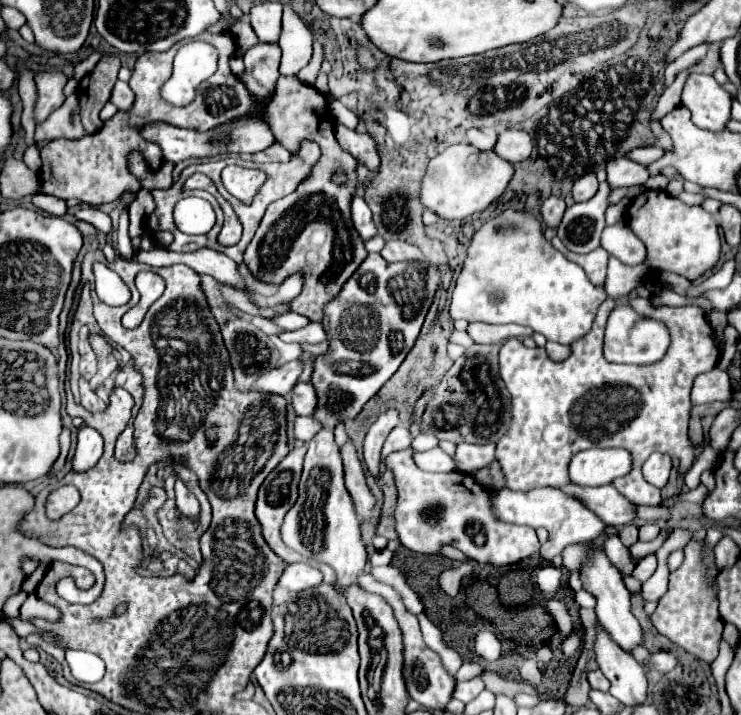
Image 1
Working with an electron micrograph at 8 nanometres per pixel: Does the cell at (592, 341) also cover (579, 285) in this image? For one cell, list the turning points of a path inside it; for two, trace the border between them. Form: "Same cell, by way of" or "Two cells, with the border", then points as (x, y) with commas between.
Two cells, with the border (571, 345), (579, 341), (580, 338), (583, 338), (592, 329), (596, 314), (607, 297)

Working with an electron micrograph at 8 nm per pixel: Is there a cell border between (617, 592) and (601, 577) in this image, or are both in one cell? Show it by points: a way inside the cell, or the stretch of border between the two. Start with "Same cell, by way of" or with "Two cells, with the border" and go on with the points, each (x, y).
Same cell, by way of (611, 580)

